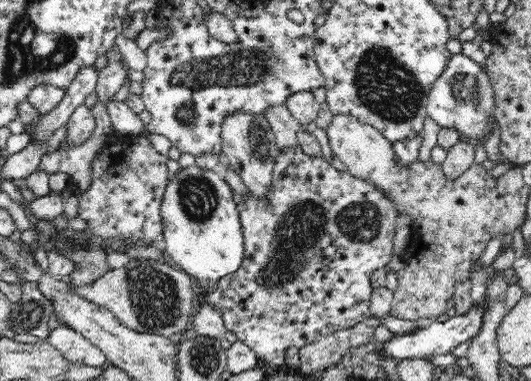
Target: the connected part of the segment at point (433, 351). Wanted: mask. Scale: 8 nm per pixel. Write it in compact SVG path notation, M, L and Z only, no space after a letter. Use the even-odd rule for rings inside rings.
M483 305L479 309L470 309L465 315L450 317L443 323L432 320L428 326L418 326L412 332L391 332L390 340L380 346L388 357L396 358L398 361L411 358L429 359L448 354L460 343L470 341L479 334L482 326L482 312L484 312Z

